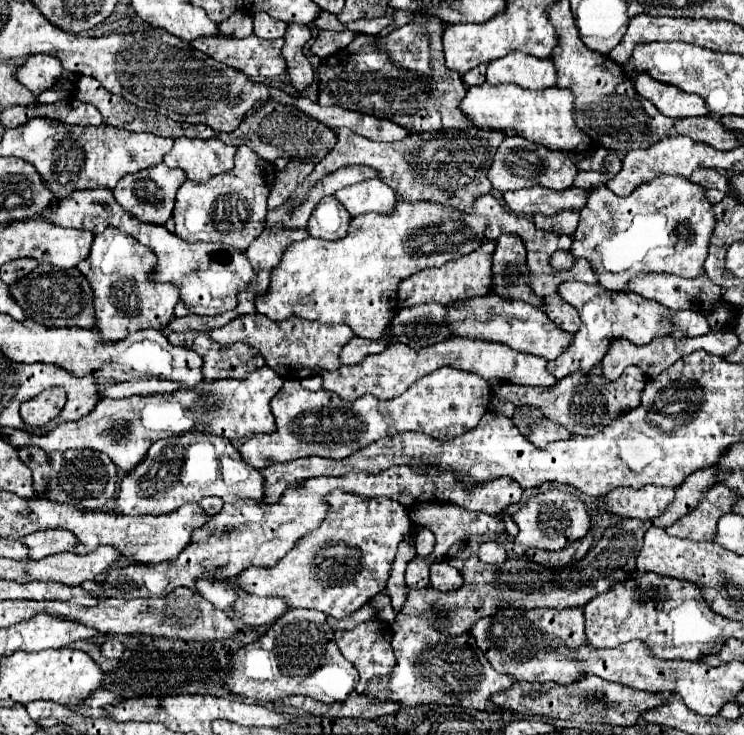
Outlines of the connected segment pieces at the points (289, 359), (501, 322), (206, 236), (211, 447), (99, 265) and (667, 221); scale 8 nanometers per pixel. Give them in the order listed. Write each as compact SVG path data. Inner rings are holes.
M252 313L236 317L222 329L210 331L210 337L220 345L232 345L236 341L246 343L258 349L266 359L266 365L280 373L284 379L304 379L312 377L316 369L334 371L338 367L338 353L352 339L352 331L348 325L324 325L300 317L290 317L282 323L276 323L268 317L262 317L260 313Z
M494 293L452 303L448 307L448 321L450 321L450 329L454 331L454 335L498 341L516 351L538 355L548 361L562 355L570 347L570 341L574 341L570 333L556 327L548 319L548 315L542 313L540 309L536 309L524 301L504 301L504 299L496 297Z
M246 145L238 147L236 165L232 171L222 173L208 183L186 181L174 207L174 235L184 241L214 241L226 243L234 249L248 249L248 245L264 229L266 221L266 199L274 183L274 167L252 153Z
M186 433L178 437L168 437L152 443L146 457L120 481L120 491L116 495L112 513L118 515L166 515L174 509L178 509L184 503L198 503L204 497L220 497L224 503L234 501L262 501L264 497L264 477L258 469L248 465L238 449L226 439L218 435L208 433Z
M106 229L94 237L90 257L78 265L80 273L88 279L94 295L94 319L96 329L104 341L122 341L128 333L138 329L162 331L174 315L174 305L180 301L174 285L148 281L150 271L156 265L156 255L138 245L138 241L118 229Z
M662 175L652 183L644 183L628 197L614 195L606 185L598 185L588 191L586 209L580 211L580 223L572 237L570 253L584 257L598 275L598 285L612 293L630 291L628 283L638 273L670 273L678 277L698 277L704 273L704 259L708 257L708 241L714 227L712 205L704 197L700 185L690 183L686 177Z

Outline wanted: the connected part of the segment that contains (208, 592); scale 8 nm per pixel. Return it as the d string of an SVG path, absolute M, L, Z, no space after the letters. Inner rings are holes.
M200 579L196 587L198 587L198 593L206 601L210 601L216 609L222 609L222 611L228 611L240 593L238 589L232 589L230 581L226 581L226 579L222 579L222 581L220 579L214 579L214 581Z

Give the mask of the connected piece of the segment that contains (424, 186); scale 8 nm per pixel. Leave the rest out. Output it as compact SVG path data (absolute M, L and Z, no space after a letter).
M338 129L338 143L322 161L330 171L312 171L306 177L306 183L298 185L290 195L290 209L302 205L308 197L308 191L334 169L350 165L374 167L378 177L386 181L402 199L406 201L430 201L438 205L448 205L458 211L470 211L478 195L484 195L492 189L486 173L492 165L494 151L504 141L504 133L490 129L448 129L438 133L410 133L398 143L376 143L362 135L356 135L350 129Z

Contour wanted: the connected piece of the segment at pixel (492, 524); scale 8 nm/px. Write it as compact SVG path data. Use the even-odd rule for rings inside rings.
M442 501L416 505L414 509L410 509L410 521L412 521L414 525L420 525L420 527L430 529L430 531L436 535L436 547L434 547L434 553L432 553L432 557L430 557L432 561L444 561L448 549L450 549L456 541L466 539L468 535L494 535L494 533L506 535L504 523L502 523L496 515L486 515L486 513L468 511L468 509L462 509L460 505L442 503Z

